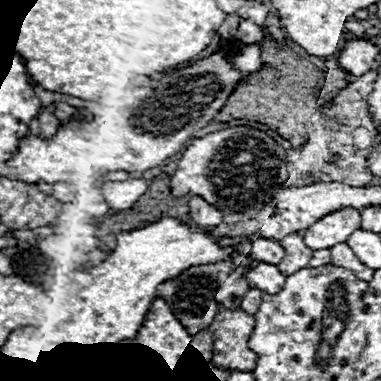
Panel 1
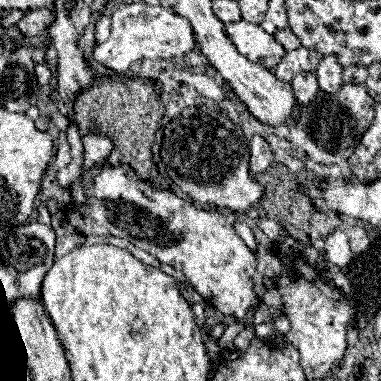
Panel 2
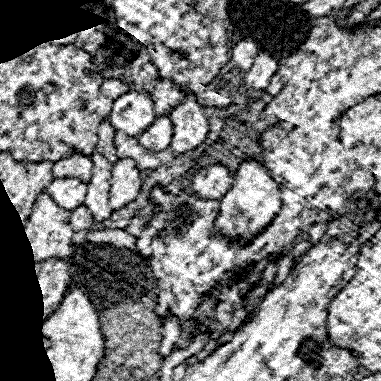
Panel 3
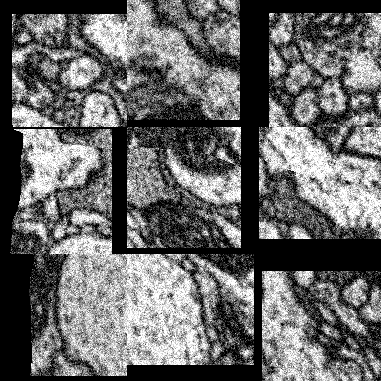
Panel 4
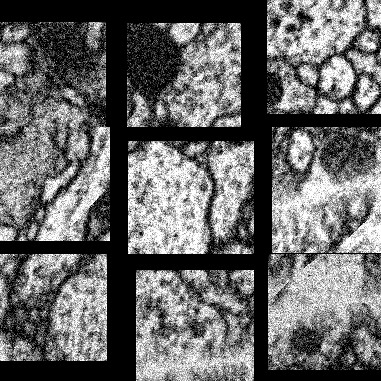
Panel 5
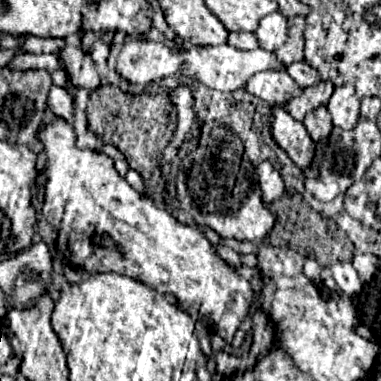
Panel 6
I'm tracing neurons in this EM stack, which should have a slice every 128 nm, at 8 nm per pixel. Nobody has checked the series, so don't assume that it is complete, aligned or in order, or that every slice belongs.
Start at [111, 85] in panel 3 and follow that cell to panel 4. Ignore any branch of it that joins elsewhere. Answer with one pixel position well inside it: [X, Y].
[363, 100]

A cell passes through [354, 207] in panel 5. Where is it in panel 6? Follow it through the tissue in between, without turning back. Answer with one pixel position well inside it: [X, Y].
[230, 256]

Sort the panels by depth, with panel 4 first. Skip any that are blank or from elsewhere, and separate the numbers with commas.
4, 1, 2, 6, 5, 3

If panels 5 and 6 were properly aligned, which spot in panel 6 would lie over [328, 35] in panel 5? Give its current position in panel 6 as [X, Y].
[353, 65]

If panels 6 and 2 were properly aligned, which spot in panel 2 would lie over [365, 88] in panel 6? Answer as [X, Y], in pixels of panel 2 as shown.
[357, 54]

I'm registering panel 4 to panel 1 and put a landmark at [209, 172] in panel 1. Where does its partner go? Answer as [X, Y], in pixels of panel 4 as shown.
[228, 173]

